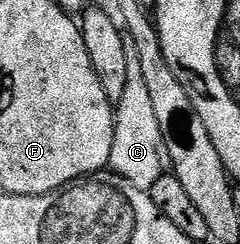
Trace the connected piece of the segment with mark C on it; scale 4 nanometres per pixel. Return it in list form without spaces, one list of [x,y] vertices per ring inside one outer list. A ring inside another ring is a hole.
[[[124,40],[124,55],[128,58],[128,73],[125,75],[124,95],[120,95],[114,111],[114,138],[109,168],[128,179],[132,187],[149,191],[152,183],[156,183],[156,179],[160,179],[164,172],[160,124],[156,120],[147,84],[144,83],[139,52],[132,40]]]

